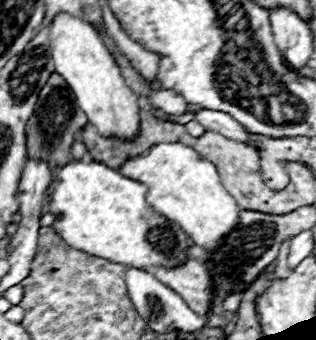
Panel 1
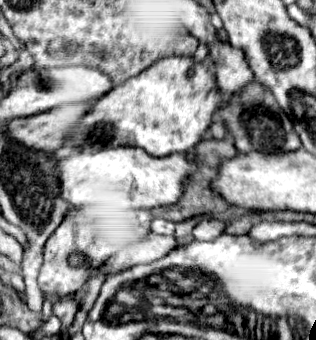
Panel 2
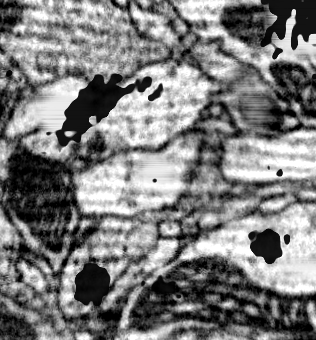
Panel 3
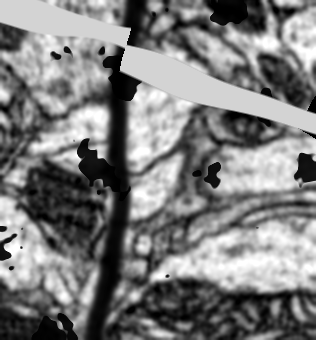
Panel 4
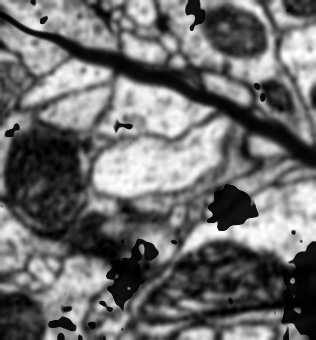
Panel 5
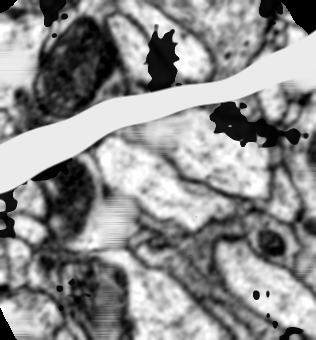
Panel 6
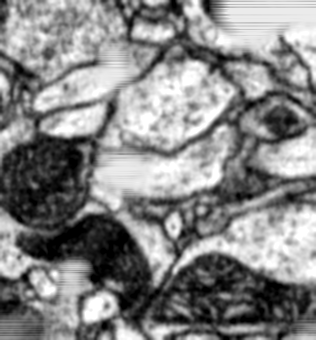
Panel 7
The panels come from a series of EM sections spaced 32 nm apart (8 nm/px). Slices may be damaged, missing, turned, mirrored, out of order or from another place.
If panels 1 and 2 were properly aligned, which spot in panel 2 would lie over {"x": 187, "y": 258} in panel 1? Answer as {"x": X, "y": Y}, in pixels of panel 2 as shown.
{"x": 60, "y": 143}

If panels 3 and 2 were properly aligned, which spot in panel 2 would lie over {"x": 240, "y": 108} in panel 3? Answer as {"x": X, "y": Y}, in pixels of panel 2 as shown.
{"x": 245, "y": 129}

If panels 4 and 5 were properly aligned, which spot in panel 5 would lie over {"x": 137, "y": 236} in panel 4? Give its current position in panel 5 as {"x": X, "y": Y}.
{"x": 171, "y": 208}

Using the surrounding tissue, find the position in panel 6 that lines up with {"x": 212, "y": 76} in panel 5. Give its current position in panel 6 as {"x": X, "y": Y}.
{"x": 283, "y": 170}

